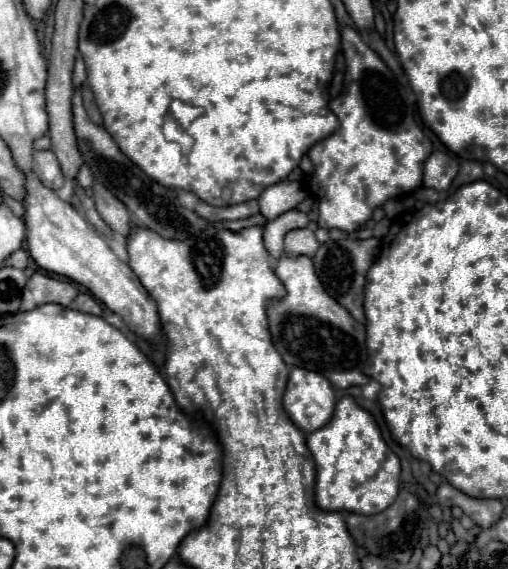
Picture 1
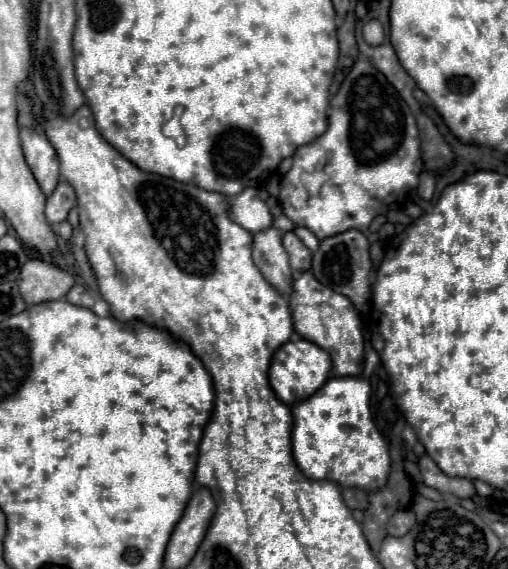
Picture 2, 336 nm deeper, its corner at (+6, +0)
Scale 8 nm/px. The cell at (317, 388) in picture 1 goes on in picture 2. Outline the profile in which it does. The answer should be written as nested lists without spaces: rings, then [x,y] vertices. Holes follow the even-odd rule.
[[[300,339],[300,341],[288,341],[276,349],[276,353],[272,355],[268,377],[270,377],[270,385],[274,393],[284,403],[294,405],[306,399],[308,395],[312,395],[314,391],[318,391],[326,383],[330,369],[332,369],[332,361],[328,351],[324,351],[322,347],[316,347],[312,341]]]

